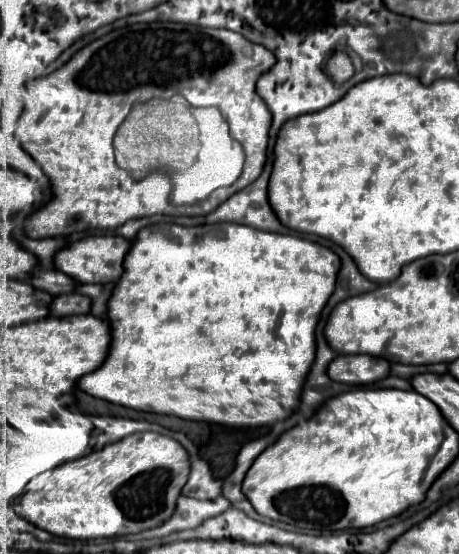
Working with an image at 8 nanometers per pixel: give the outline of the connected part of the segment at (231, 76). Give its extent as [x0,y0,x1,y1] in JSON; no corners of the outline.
[16,21,276,239]

